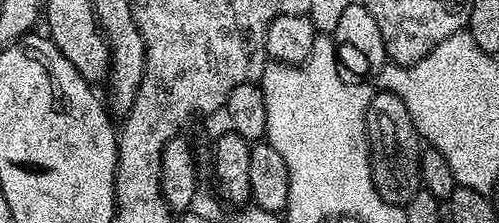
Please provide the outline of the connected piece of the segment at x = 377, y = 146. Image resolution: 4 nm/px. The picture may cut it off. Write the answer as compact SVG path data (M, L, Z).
M379 90L374 97L371 95L366 101L366 139L370 141L372 182L380 194L380 198L384 198L384 202L405 206L420 189L420 158L423 149L421 147L417 148L410 140L402 140L402 132L408 132L408 134L414 132L410 108L404 106L404 102L400 102L400 98L395 92Z

